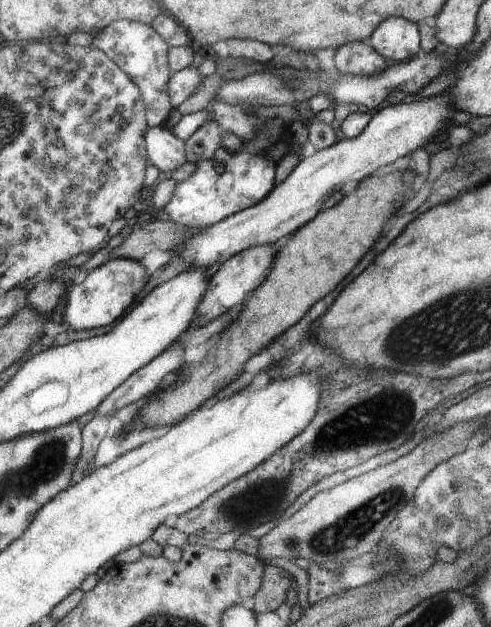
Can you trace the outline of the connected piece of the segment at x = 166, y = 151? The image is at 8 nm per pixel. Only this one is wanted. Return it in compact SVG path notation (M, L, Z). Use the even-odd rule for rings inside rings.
M165 126L147 127L144 145L151 164L167 176L186 161L184 142Z

